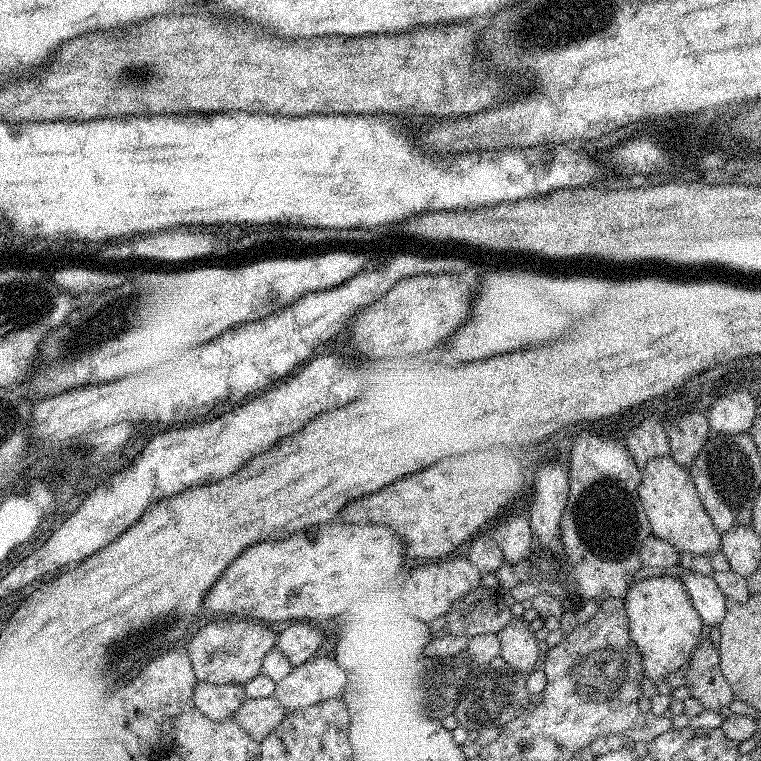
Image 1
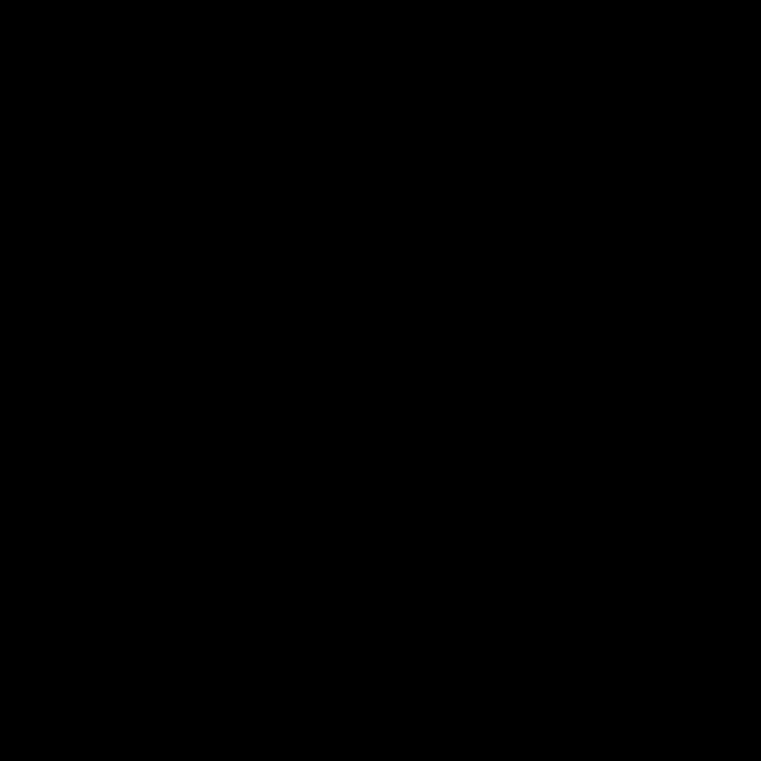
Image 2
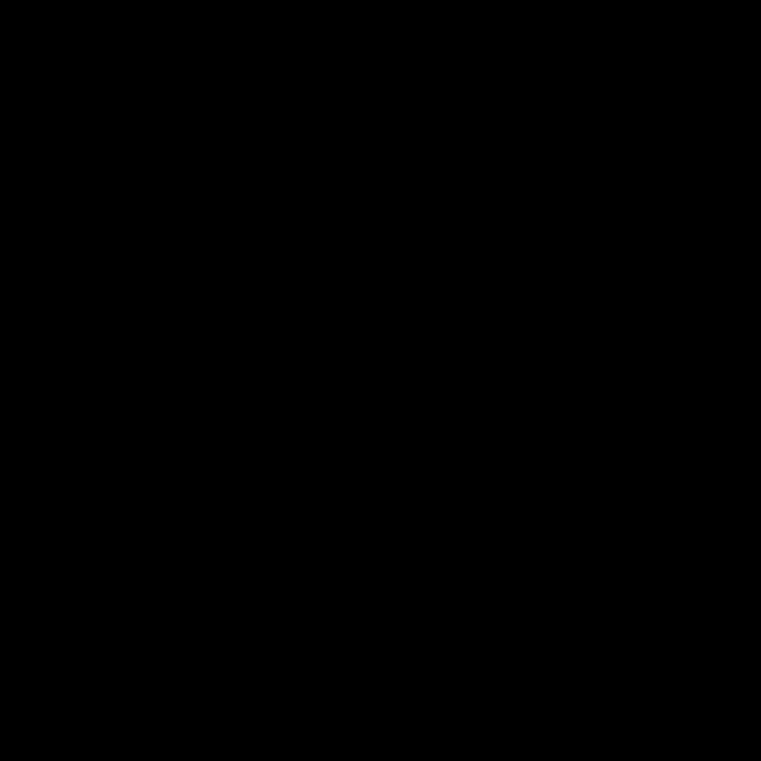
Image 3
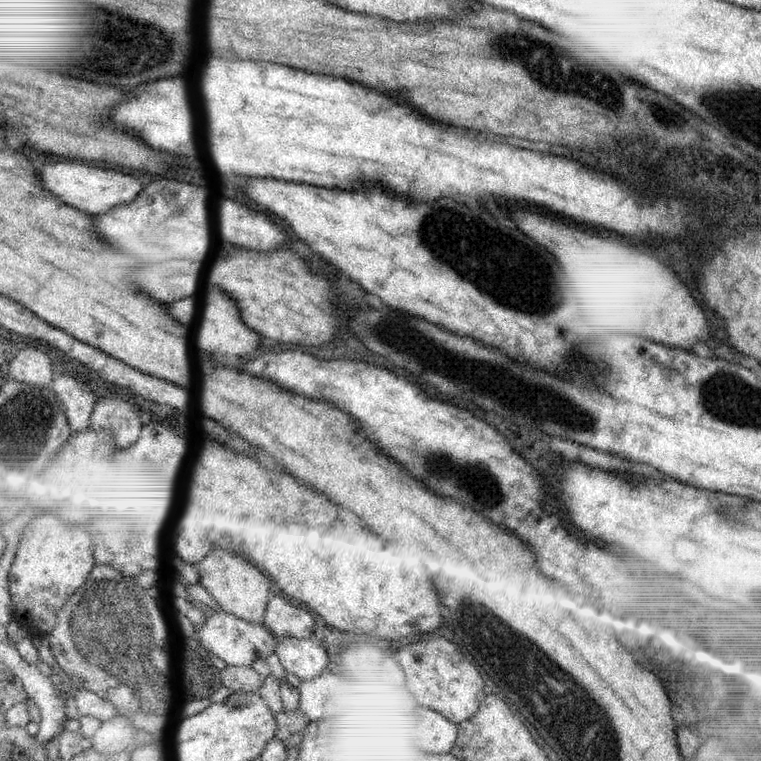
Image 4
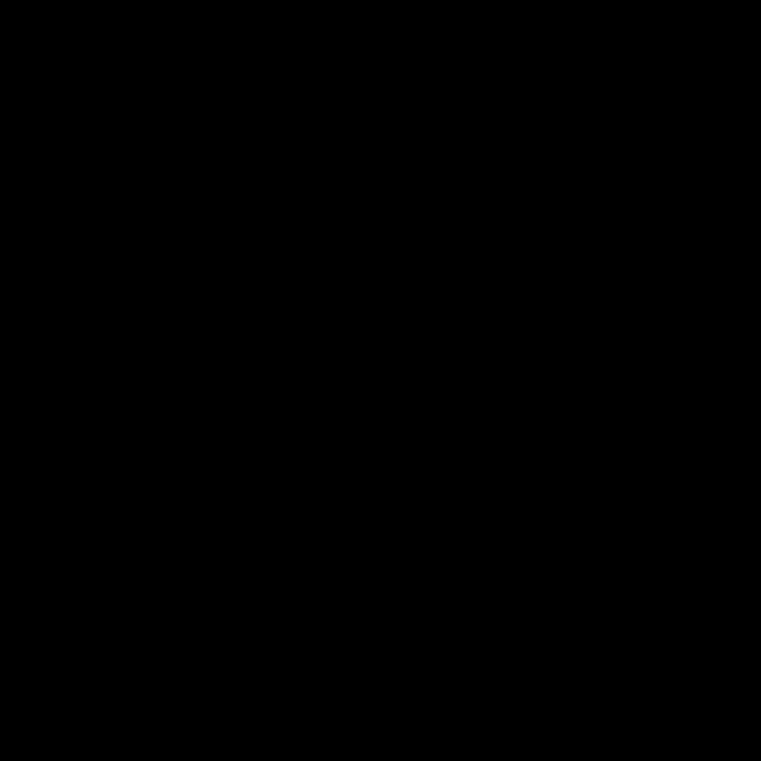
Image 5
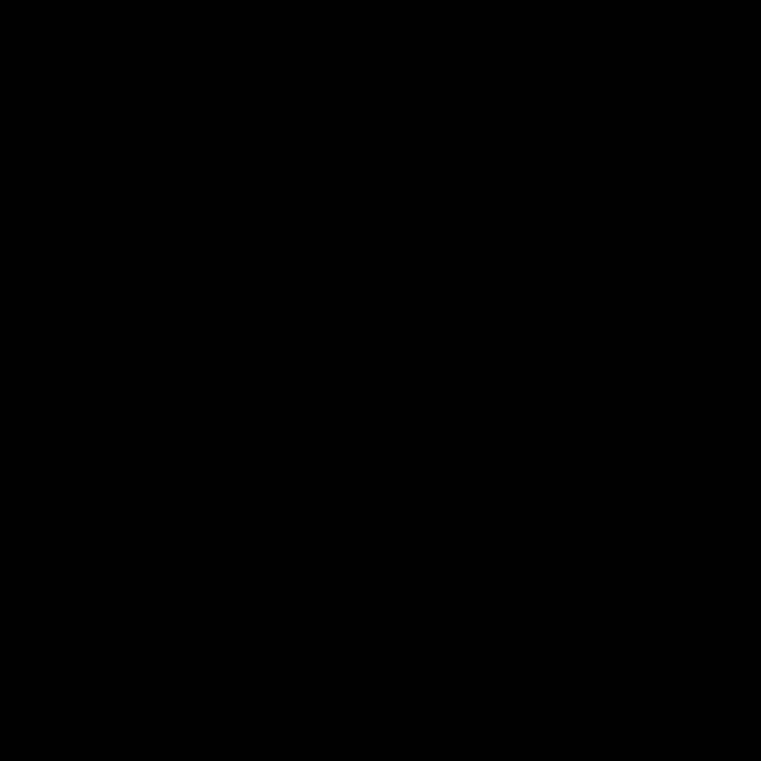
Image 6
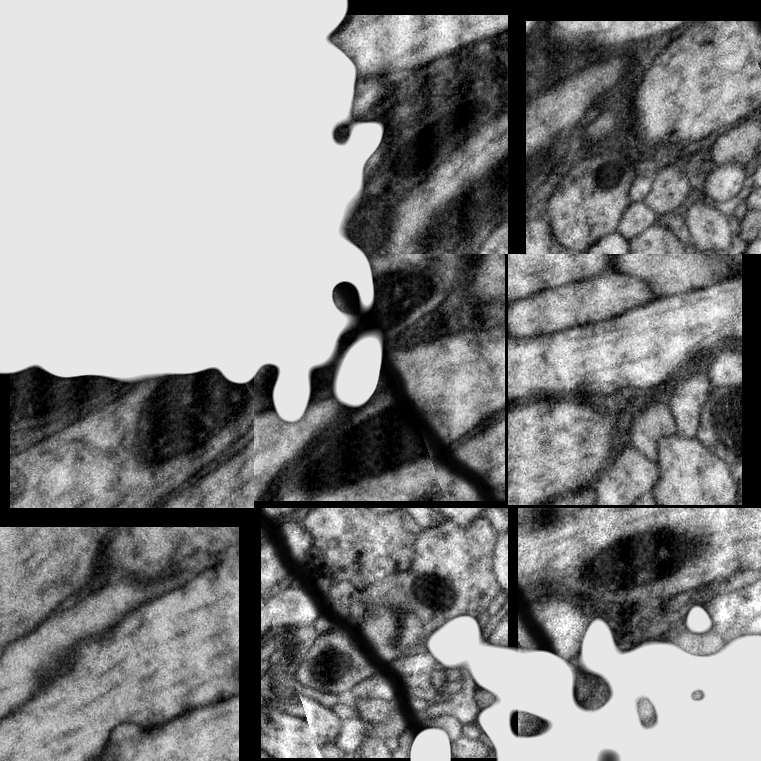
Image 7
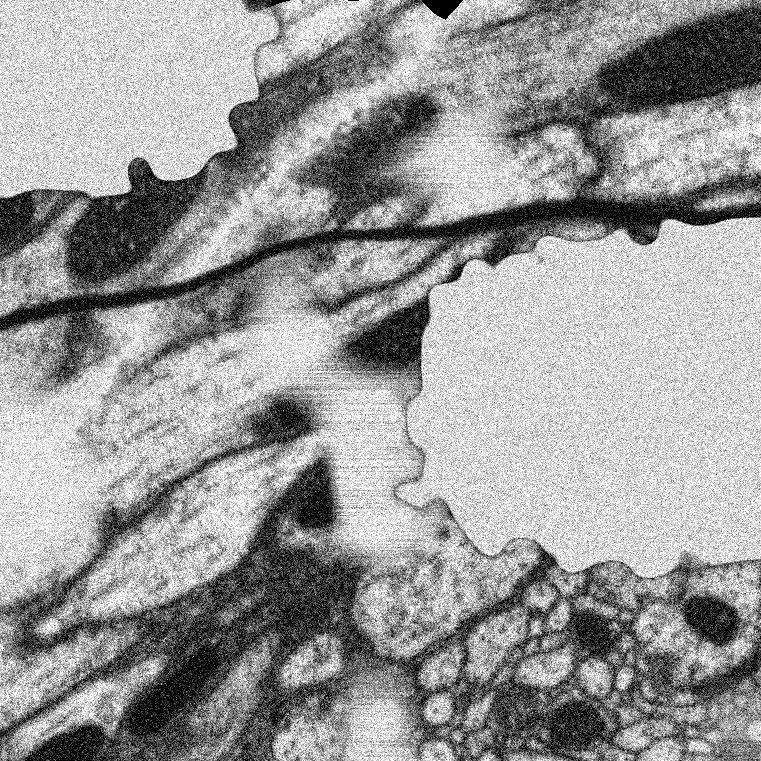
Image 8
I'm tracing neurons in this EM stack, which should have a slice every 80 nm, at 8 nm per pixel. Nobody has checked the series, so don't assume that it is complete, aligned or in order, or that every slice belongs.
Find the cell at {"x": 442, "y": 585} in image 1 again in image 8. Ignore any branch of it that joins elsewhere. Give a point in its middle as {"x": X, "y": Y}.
{"x": 489, "y": 641}

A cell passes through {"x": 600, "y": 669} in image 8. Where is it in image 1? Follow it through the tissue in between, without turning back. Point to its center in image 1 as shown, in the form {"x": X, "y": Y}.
{"x": 519, "y": 647}

